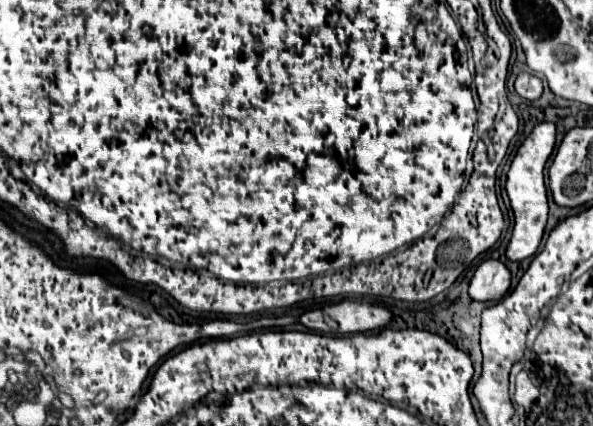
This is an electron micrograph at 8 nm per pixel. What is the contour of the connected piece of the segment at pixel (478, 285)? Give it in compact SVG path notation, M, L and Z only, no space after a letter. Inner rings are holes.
M486 260L470 280L468 294L478 302L498 302L510 288L510 272L500 260Z

